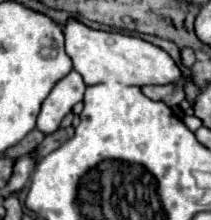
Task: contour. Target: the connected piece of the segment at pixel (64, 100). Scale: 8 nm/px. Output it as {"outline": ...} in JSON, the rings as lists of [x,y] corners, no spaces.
{"outline":[[[72,70],[66,78],[62,78],[52,88],[48,98],[44,100],[38,120],[36,120],[36,128],[42,134],[56,132],[60,128],[62,118],[72,110],[72,106],[76,102],[80,102],[84,98],[84,90],[86,90],[86,84],[84,84],[82,76],[76,70]]]}

